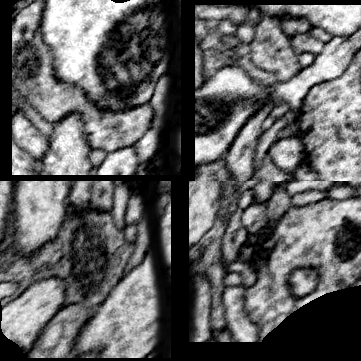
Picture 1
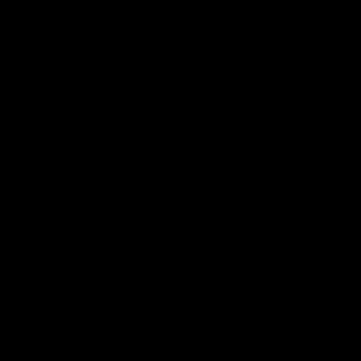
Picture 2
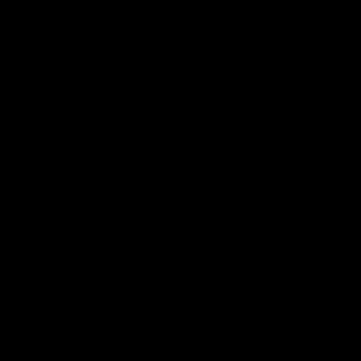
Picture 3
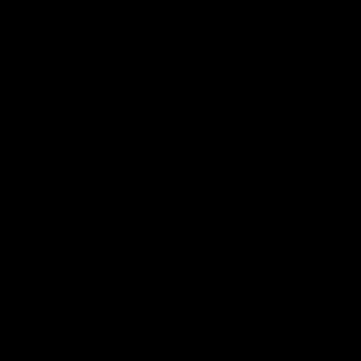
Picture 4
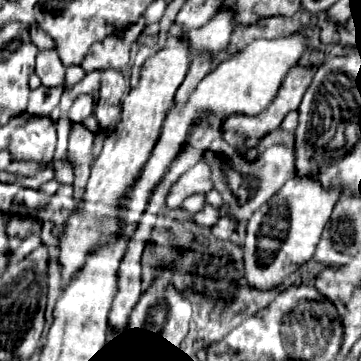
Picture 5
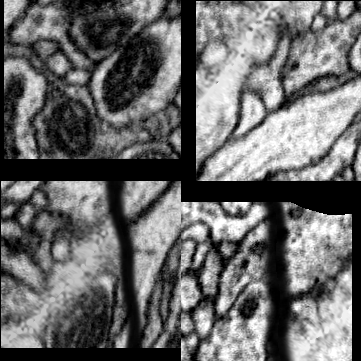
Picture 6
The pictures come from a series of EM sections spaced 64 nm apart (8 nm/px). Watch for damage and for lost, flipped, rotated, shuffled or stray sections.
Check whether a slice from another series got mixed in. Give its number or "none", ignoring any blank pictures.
none

